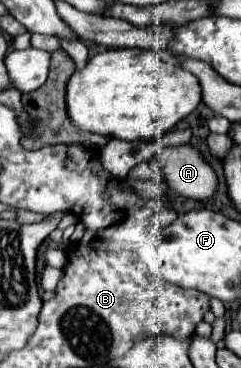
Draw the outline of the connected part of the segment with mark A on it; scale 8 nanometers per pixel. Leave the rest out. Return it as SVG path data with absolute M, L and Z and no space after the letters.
M191 144L163 148L153 158L153 164L163 174L167 186L183 198L211 200L217 194L219 180L213 166Z

